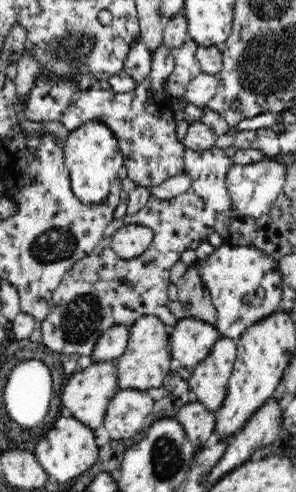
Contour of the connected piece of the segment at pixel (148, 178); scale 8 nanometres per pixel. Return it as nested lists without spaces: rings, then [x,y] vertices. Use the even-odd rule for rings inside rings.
[[[163,43],[154,49],[150,57],[150,74],[145,81],[129,93],[104,91],[97,86],[80,91],[61,115],[61,123],[68,131],[75,130],[92,120],[102,122],[114,132],[118,147],[124,154],[127,177],[140,186],[160,185],[169,177],[185,172],[183,160],[184,144],[174,132],[172,97],[166,94],[166,79],[175,68],[175,57]]]

